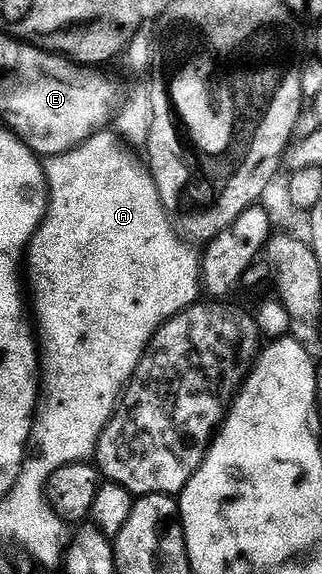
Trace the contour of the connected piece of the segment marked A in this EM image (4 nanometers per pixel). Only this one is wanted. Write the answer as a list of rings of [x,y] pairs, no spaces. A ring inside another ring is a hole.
[[[109,133],[93,134],[83,145],[76,146],[74,150],[68,150],[65,154],[46,157],[43,162],[45,180],[49,184],[49,209],[45,211],[45,219],[27,247],[27,262],[33,265],[33,272],[37,276],[37,310],[41,313],[41,326],[45,332],[45,344],[49,348],[49,366],[53,369],[53,375],[49,378],[49,399],[46,402],[44,399],[43,405],[36,411],[33,424],[37,430],[37,450],[41,450],[41,458],[37,458],[37,462],[27,462],[29,470],[24,470],[25,478],[41,478],[45,470],[61,469],[69,463],[88,463],[96,455],[102,432],[114,421],[113,409],[117,406],[117,397],[120,396],[121,389],[128,384],[129,377],[133,373],[134,375],[138,373],[155,332],[169,319],[194,305],[198,301],[197,293],[200,295],[203,290],[202,259],[198,253],[196,256],[192,251],[194,249],[183,241],[175,229],[170,212],[160,200],[150,171],[135,164],[132,156],[125,152],[126,147],[118,135]]]

